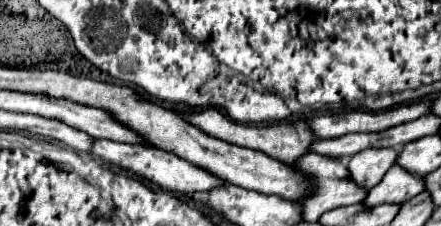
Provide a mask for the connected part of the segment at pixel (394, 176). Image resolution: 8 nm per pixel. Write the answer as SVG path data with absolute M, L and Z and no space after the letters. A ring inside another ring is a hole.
M393 165L385 179L369 189L369 199L365 199L365 205L375 207L381 203L405 203L425 191L425 177L413 175L407 169Z

